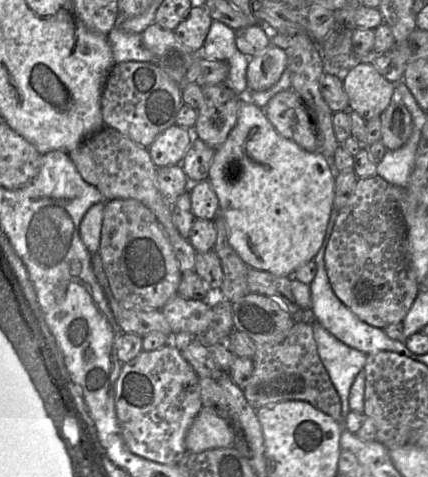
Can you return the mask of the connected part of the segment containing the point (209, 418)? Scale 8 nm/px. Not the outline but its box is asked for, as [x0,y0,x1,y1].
[185,406,235,452]

